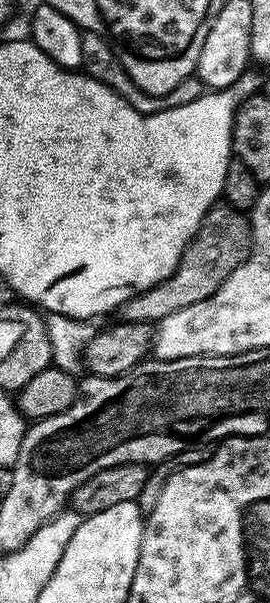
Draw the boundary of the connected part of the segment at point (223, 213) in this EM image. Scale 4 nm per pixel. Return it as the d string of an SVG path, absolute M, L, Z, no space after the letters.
M213 206L203 216L172 276L155 284L155 288L128 298L119 308L120 321L156 324L171 316L171 312L179 312L179 308L187 308L199 300L207 300L225 283L227 276L231 276L231 272L245 262L252 248L250 219L232 206Z

